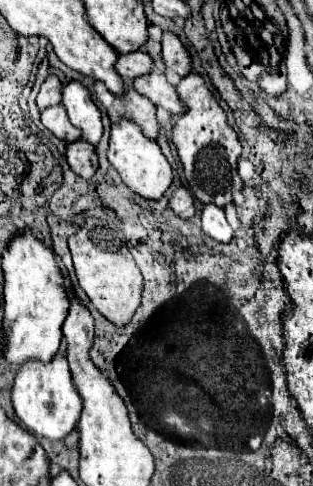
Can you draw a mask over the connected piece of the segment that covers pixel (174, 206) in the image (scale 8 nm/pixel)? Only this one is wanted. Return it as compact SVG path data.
M178 187L178 189L172 193L168 205L170 205L170 209L172 209L176 215L180 215L182 219L192 219L192 215L194 215L194 199L192 199L192 195L190 195L184 187Z

